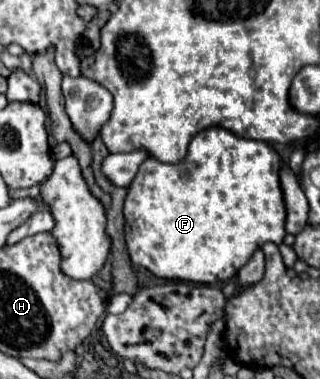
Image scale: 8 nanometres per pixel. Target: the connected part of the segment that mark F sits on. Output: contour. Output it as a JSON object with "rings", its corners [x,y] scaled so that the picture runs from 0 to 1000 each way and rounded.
{"rings":[[[644,338],[613,354],[563,433],[506,433],[488,417],[456,417],[388,528],[388,623],[413,702],[456,707],[494,734],[525,739],[613,749],[719,739],[819,644],[881,644],[894,623],[894,549],[869,470],[875,443],[875,412],[831,375],[744,364],[700,338]]]}

